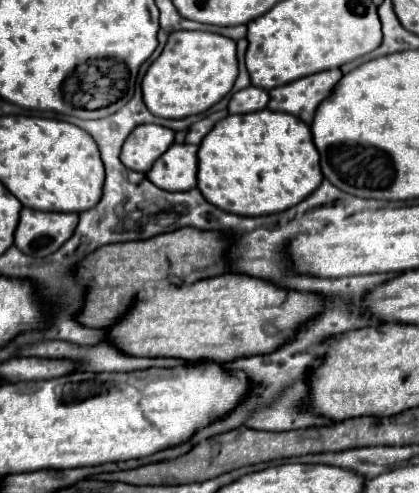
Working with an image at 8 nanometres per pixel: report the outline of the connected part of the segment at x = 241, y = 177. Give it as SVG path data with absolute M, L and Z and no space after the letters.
M262 109L246 115L228 115L214 125L198 149L198 189L206 201L236 215L270 215L286 211L318 189L322 179L320 155L312 141L310 127L304 121L298 121L298 117L290 117L290 113Z

